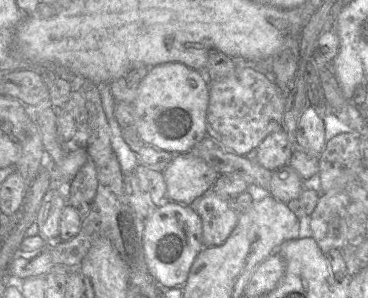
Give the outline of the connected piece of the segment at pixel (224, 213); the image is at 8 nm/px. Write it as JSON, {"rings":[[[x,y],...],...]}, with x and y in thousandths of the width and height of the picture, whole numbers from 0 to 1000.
{"rings":[[[565,641],[516,688],[549,748],[554,829],[606,819],[644,755],[649,718],[633,695],[633,671],[614,671]]]}

